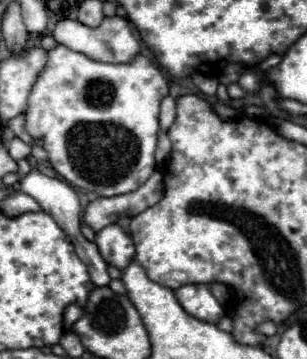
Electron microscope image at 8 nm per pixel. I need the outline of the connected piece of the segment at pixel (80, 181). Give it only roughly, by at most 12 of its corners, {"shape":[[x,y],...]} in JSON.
{"shape":[[65,46],[25,130],[71,186],[139,188],[157,168],[165,74]]}

